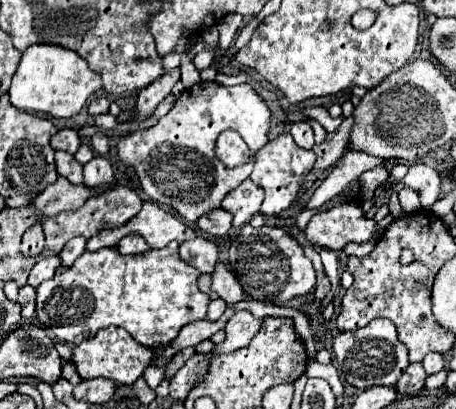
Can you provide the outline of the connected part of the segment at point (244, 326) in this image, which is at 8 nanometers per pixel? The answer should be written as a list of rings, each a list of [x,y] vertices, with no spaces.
[[[239,310],[231,320],[229,324],[225,326],[225,334],[227,338],[215,346],[215,350],[211,352],[211,356],[217,356],[217,354],[227,354],[227,352],[235,352],[243,346],[247,346],[251,342],[251,338],[259,332],[263,320],[257,320],[253,318],[251,312],[245,312],[245,310]]]

